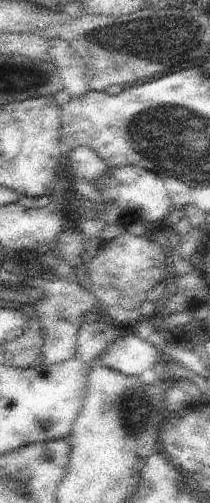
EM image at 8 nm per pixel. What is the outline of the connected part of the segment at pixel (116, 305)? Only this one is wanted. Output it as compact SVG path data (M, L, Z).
M128 232L105 242L87 265L87 273L91 279L88 291L99 301L98 313L110 323L128 326L142 320L139 309L148 299L149 291L171 275L158 242L148 236L135 237Z

